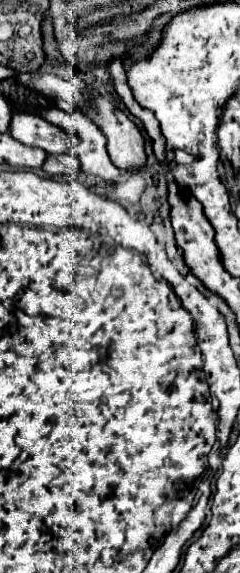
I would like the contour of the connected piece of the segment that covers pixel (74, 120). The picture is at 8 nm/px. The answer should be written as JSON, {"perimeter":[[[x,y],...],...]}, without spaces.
{"perimeter":[[[47,109],[41,113],[41,117],[79,139],[75,153],[81,161],[83,173],[99,177],[109,185],[115,181],[119,169],[109,159],[107,139],[103,137],[103,133],[99,133],[99,127],[89,117],[83,117],[81,111],[63,113],[61,109]]]}

